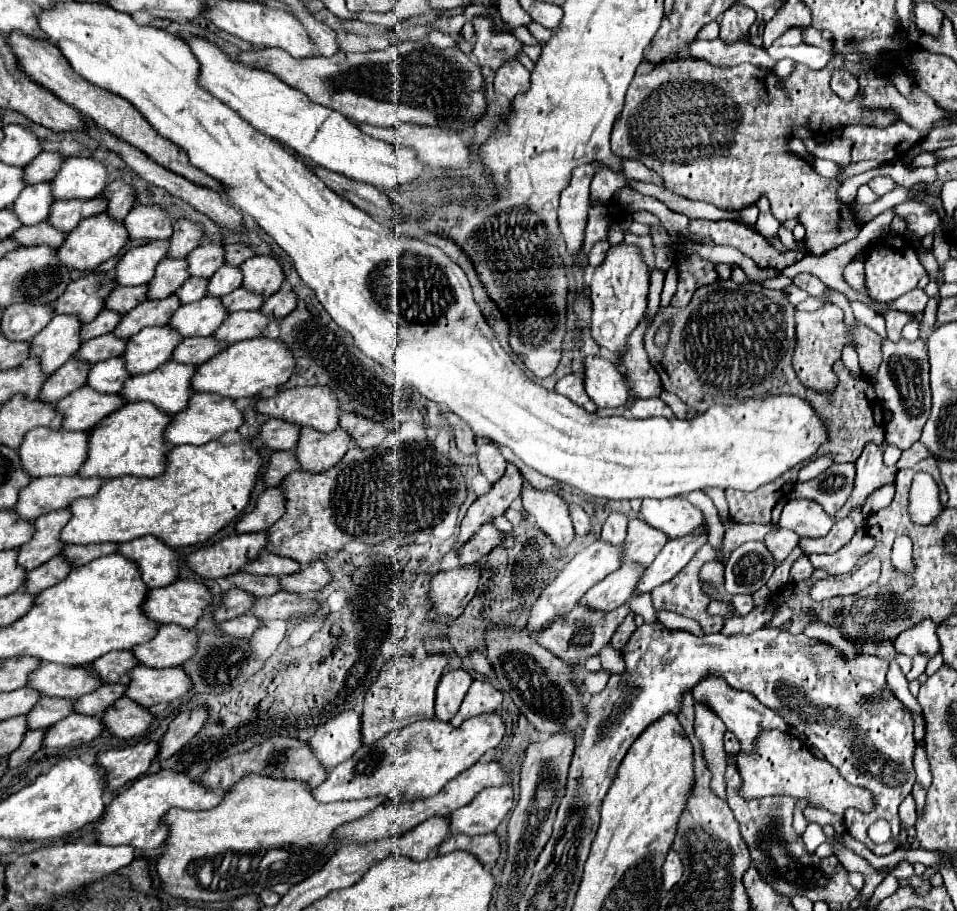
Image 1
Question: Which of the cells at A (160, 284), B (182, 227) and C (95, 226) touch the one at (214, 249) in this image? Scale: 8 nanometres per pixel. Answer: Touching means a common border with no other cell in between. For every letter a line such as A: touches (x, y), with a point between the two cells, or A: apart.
A: touches (187, 266)
B: touches (195, 248)
C: apart

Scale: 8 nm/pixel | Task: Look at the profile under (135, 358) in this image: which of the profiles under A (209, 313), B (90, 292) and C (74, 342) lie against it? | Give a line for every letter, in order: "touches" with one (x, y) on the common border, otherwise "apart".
A: touches (176, 330)
B: apart
C: apart

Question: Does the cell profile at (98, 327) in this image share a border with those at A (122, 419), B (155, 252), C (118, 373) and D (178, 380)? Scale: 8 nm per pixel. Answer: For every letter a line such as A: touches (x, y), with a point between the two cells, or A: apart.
A: apart
B: apart
C: apart
D: apart

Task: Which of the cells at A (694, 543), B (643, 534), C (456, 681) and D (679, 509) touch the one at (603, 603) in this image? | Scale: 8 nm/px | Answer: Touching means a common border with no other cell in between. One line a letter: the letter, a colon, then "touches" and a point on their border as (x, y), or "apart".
A: touches (637, 582)
B: touches (635, 563)
C: apart
D: apart

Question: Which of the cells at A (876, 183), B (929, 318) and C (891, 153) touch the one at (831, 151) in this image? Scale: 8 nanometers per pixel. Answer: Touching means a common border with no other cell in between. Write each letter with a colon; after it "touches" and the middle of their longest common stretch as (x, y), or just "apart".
A: apart
B: apart
C: touches (852, 144)

